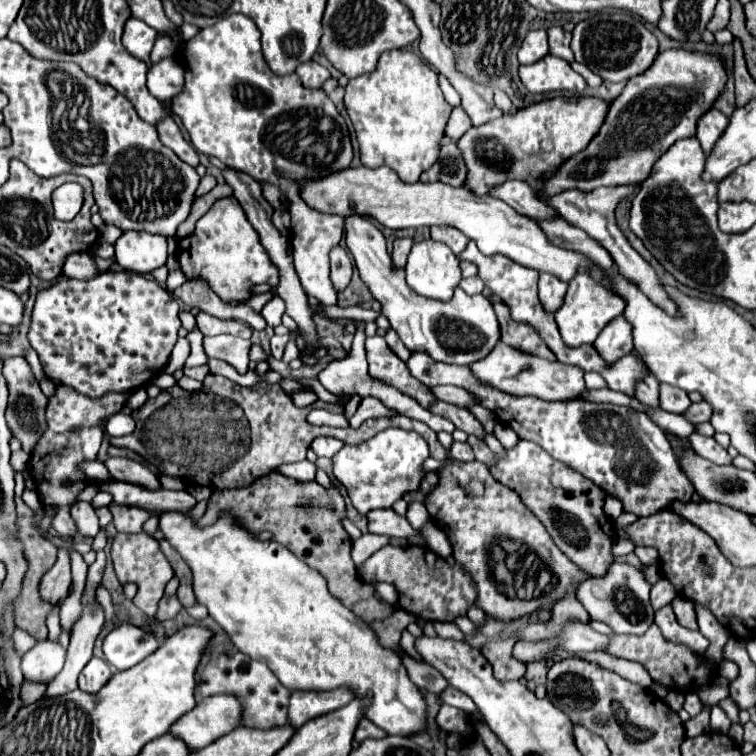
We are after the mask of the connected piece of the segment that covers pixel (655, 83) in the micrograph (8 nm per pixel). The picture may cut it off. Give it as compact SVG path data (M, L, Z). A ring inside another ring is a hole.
M686 50L660 52L654 64L644 74L638 74L628 80L620 96L610 102L608 114L598 134L590 140L590 144L582 152L568 158L550 178L544 180L540 194L544 194L544 198L550 198L572 188L588 192L600 186L622 186L622 184L644 182L650 174L652 164L658 160L658 156L662 156L662 152L666 152L666 148L670 148L680 138L688 138L696 134L698 116L712 106L712 102L716 100L724 84L726 84L726 70L716 56L686 52Z

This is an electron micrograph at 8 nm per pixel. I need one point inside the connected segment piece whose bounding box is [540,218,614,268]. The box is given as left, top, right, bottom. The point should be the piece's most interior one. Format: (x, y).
(560, 232)

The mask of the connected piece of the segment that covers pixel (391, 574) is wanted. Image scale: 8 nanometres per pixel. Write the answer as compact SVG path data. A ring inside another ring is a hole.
M406 544L406 546L384 546L376 550L362 566L358 574L366 582L388 582L398 592L398 606L418 620L430 622L454 622L460 616L466 616L468 608L476 604L478 590L470 572L462 564L446 562L442 556L432 552L426 546Z

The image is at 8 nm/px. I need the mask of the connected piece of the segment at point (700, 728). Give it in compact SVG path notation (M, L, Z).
M704 708L698 716L690 718L690 720L684 724L686 737L694 738L694 736L698 736L698 734L702 734L702 732L708 732L708 730L710 730L708 720L710 720L710 712Z

